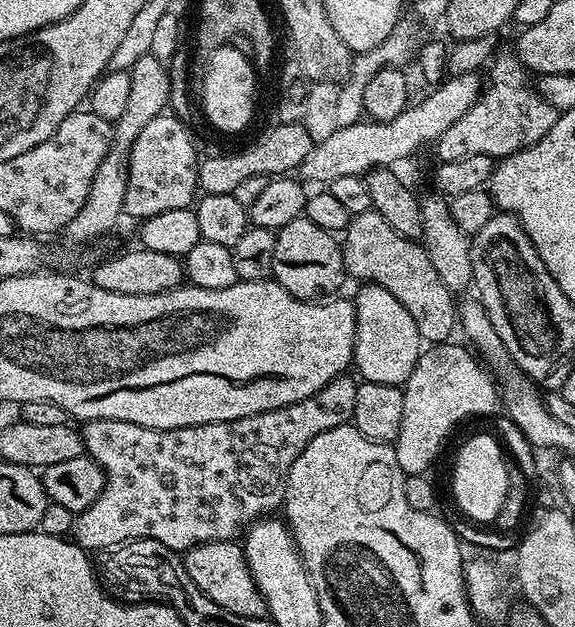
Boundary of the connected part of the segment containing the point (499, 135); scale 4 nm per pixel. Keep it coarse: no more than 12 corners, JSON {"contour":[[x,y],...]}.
{"contour":[[515,58],[434,145],[441,161],[513,156],[557,111]]}

